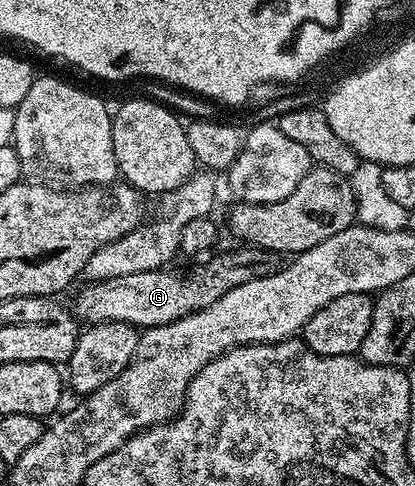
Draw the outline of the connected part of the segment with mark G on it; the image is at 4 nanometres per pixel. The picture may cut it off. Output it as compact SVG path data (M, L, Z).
M253 245L243 246L243 251L234 251L231 255L222 255L187 275L177 275L174 269L159 269L132 273L128 277L105 279L99 283L90 281L78 291L72 302L72 311L83 324L91 325L102 322L124 322L133 324L138 329L168 325L180 317L202 311L208 305L230 289L244 285L248 281L271 275L276 269L275 252L263 251Z

